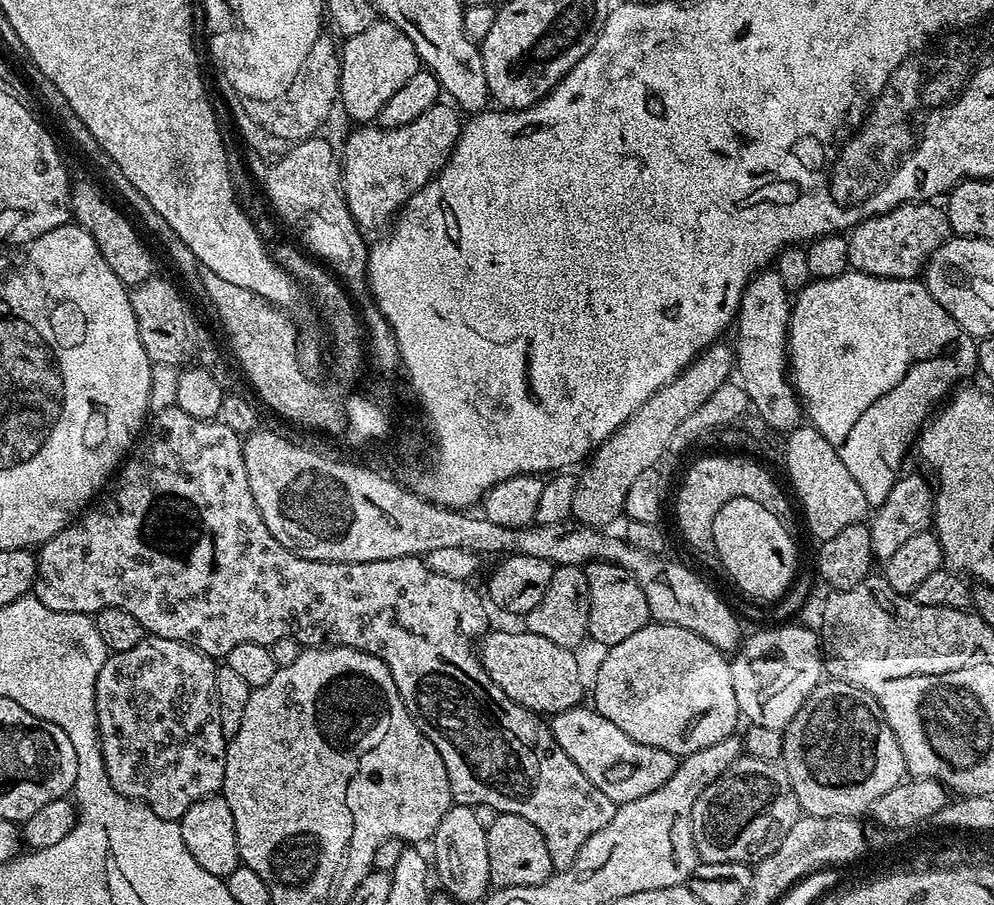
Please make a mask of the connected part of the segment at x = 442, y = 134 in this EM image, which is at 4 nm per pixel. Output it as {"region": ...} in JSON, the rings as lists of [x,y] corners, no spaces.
{"region":[[[451,103],[435,104],[422,118],[414,118],[406,126],[397,128],[381,128],[379,126],[360,126],[357,132],[348,136],[342,148],[342,175],[344,177],[344,197],[348,199],[350,214],[356,219],[361,229],[384,228],[393,223],[400,209],[408,203],[415,192],[420,192],[444,168],[444,164],[452,157],[452,151],[460,137],[462,127],[461,113]]]}

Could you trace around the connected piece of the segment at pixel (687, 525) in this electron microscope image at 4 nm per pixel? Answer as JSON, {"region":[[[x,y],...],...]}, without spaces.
{"region":[[[743,454],[720,455],[724,456],[702,457],[685,474],[684,481],[676,492],[676,524],[680,527],[685,542],[700,552],[709,551],[714,542],[714,518],[718,510],[722,510],[722,506],[734,498],[750,498],[766,506],[766,510],[770,510],[770,514],[774,514],[774,518],[778,518],[784,528],[791,529],[792,508],[788,505],[783,490],[776,485],[775,478],[764,469],[767,467]]]}

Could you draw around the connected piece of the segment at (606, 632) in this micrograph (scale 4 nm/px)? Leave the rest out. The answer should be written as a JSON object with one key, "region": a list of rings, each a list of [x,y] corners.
{"region":[[[594,560],[584,568],[584,573],[590,594],[588,636],[591,639],[596,639],[603,646],[611,646],[622,642],[622,638],[630,638],[630,634],[650,623],[650,606],[646,602],[646,594],[642,594],[642,586],[638,586],[638,582],[625,568]]]}

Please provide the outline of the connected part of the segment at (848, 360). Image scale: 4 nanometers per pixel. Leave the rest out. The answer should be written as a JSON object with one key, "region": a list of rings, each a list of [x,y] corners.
{"region":[[[849,270],[829,280],[813,279],[800,292],[795,293],[792,316],[788,320],[788,366],[792,387],[796,390],[807,423],[818,429],[822,438],[826,438],[826,442],[830,442],[830,446],[834,446],[838,458],[842,458],[842,466],[846,466],[846,470],[850,470],[850,474],[854,477],[854,482],[858,482],[858,486],[862,486],[862,494],[866,494],[871,509],[880,508],[882,502],[886,502],[890,490],[901,475],[902,469],[900,467],[904,464],[904,455],[908,452],[908,443],[911,440],[913,443],[919,437],[921,428],[933,415],[937,405],[957,385],[967,381],[964,379],[971,372],[975,373],[977,371],[976,349],[977,341],[968,333],[962,331],[958,322],[954,322],[954,318],[950,318],[950,314],[946,314],[946,310],[942,310],[942,306],[938,306],[938,302],[934,302],[930,290],[919,279],[878,278],[870,274]]]}

